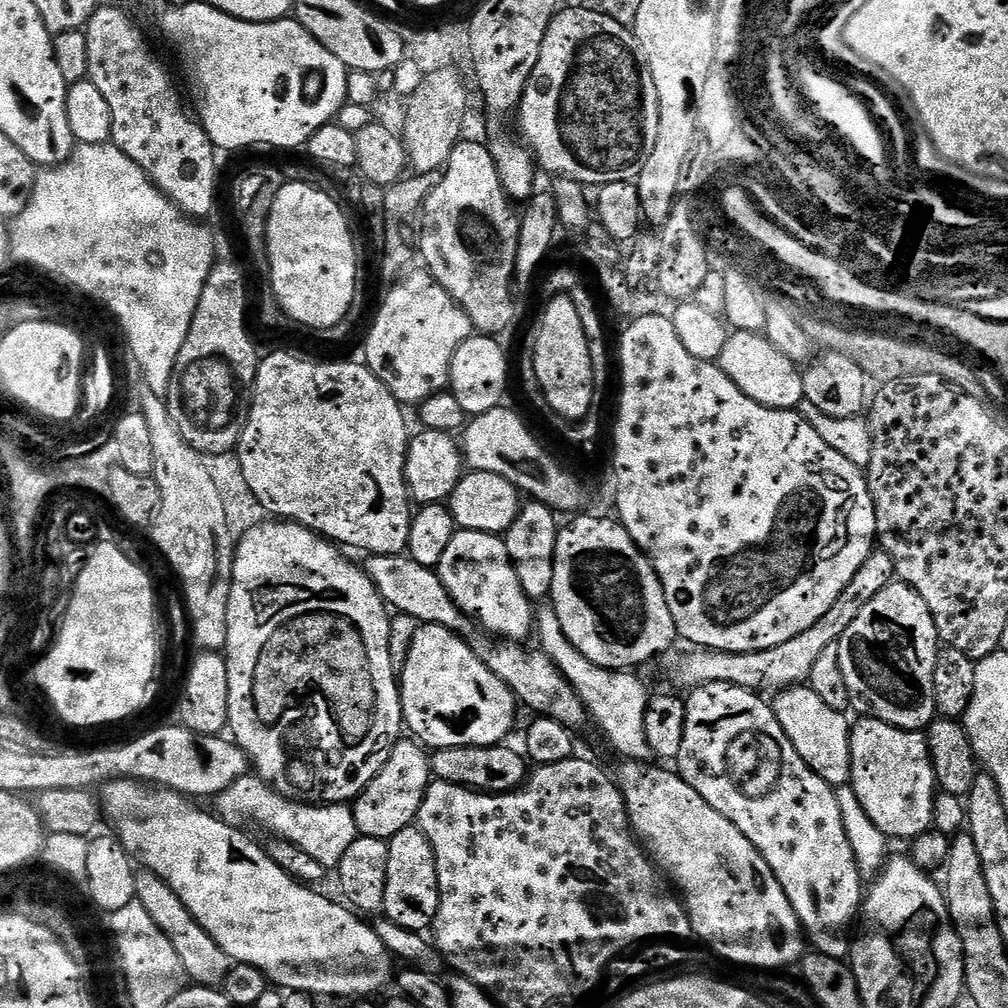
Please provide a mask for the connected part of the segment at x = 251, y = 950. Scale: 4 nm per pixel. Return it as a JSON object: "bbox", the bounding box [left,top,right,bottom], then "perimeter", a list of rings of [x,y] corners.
{"bbox":[102,780,394,998],"perimeter":[[[114,780],[111,784],[103,785],[102,793],[104,792],[104,798],[102,797],[102,816],[105,821],[107,819],[110,823],[113,824],[116,829],[114,829],[114,835],[117,840],[119,840],[120,845],[123,846],[126,851],[128,851],[129,856],[132,857],[133,861],[137,865],[143,866],[145,869],[148,869],[152,871],[154,874],[158,876],[158,878],[162,878],[164,882],[166,882],[166,885],[170,886],[171,890],[178,896],[178,898],[181,899],[182,905],[186,908],[186,910],[189,911],[189,913],[193,916],[193,918],[196,920],[196,923],[199,924],[199,926],[226,952],[226,954],[229,956],[230,960],[232,962],[235,962],[237,964],[249,964],[250,966],[254,966],[258,970],[262,970],[265,974],[265,976],[268,977],[269,981],[273,985],[279,986],[281,989],[287,990],[288,992],[307,992],[309,996],[313,998],[321,998],[320,996],[352,996],[351,998],[372,998],[376,995],[375,992],[380,992],[383,990],[384,987],[387,986],[388,983],[393,983],[394,980],[394,972],[392,976],[392,964],[394,965],[394,958],[391,954],[386,950],[386,946],[382,946],[382,938],[378,938],[378,934],[376,933],[375,927],[367,919],[361,918],[351,907],[345,906],[343,903],[335,904],[332,900],[327,900],[326,897],[323,896],[322,893],[316,892],[320,890],[313,890],[309,885],[307,884],[301,884],[299,880],[295,880],[293,876],[290,874],[286,874],[286,870],[282,870],[280,867],[278,867],[272,859],[268,856],[267,851],[263,847],[260,848],[258,845],[255,844],[254,841],[251,840],[250,837],[247,836],[244,832],[239,832],[238,829],[232,828],[236,827],[233,826],[229,821],[213,814],[211,811],[203,812],[200,808],[195,808],[193,801],[191,799],[185,798],[180,795],[178,792],[169,792],[168,789],[162,788],[159,786],[149,786],[139,780]]]}

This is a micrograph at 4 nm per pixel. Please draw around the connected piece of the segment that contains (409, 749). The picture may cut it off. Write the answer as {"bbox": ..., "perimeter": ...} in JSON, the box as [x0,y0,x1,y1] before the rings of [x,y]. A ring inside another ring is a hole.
{"bbox":[351,738,432,840],"perimeter":[[[401,738],[392,747],[386,766],[382,766],[379,774],[351,805],[357,833],[370,838],[391,840],[394,834],[398,834],[398,830],[409,827],[415,821],[422,806],[422,798],[432,779],[429,753],[415,739]]]}

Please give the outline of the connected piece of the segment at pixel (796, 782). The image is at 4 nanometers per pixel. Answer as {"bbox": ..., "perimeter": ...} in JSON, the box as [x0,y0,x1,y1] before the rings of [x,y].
{"bbox":[674,682,862,960],"perimeter":[[[722,682],[691,689],[686,696],[686,734],[682,734],[682,750],[678,750],[674,764],[680,777],[694,786],[722,818],[734,822],[762,854],[786,898],[790,898],[790,906],[794,906],[811,947],[830,958],[844,960],[850,952],[848,927],[862,908],[860,868],[850,838],[846,838],[836,789],[802,762],[773,714],[771,703],[755,691]]]}

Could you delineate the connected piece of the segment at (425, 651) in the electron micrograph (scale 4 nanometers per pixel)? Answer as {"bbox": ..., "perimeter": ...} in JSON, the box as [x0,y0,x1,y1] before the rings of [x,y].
{"bbox":[398,625,518,749],"perimeter":[[[419,625],[398,683],[407,731],[429,749],[502,744],[516,724],[518,701],[506,682],[486,670],[462,637],[442,626]]]}

